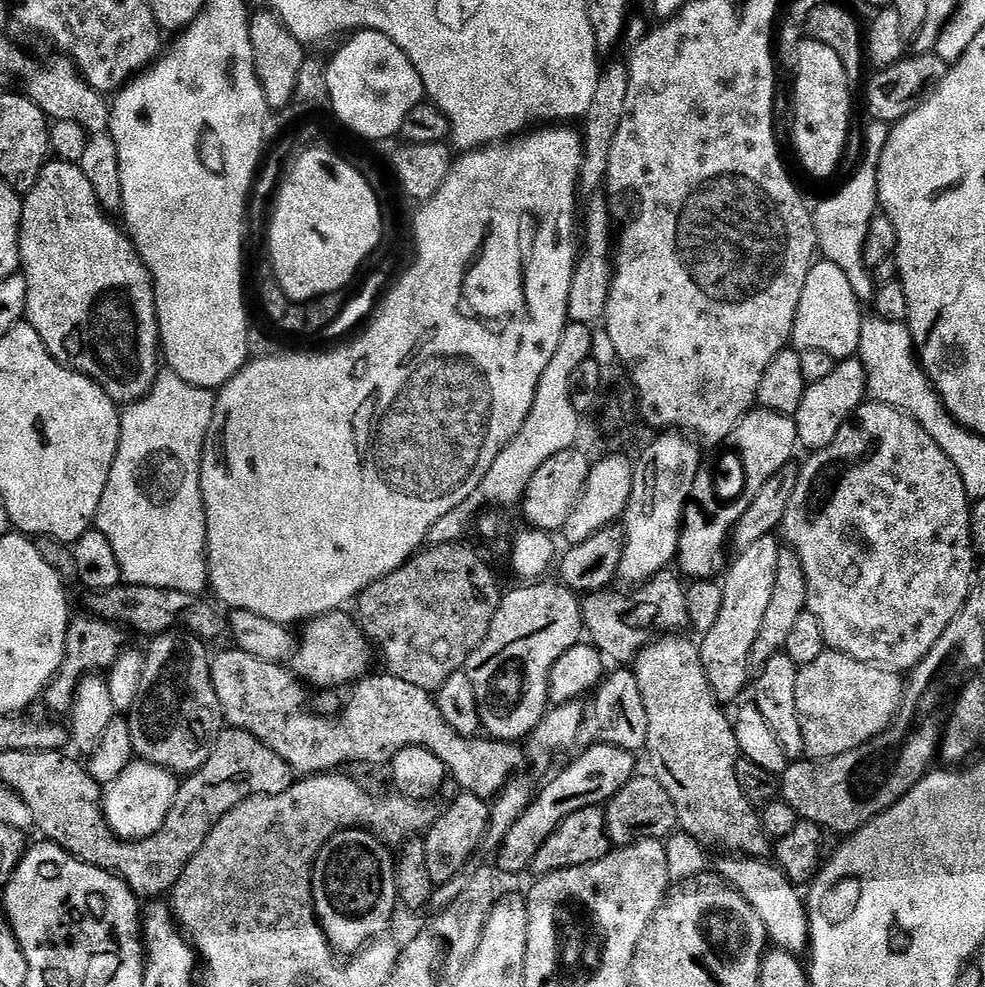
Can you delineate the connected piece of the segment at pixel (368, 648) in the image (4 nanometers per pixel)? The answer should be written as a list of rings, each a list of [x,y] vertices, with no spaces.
[[[337,610],[327,612],[325,616],[314,616],[311,620],[303,625],[304,633],[299,633],[298,643],[295,645],[290,661],[290,667],[305,685],[316,688],[340,688],[351,686],[358,680],[364,679],[369,675],[372,664],[372,656],[374,660],[374,648],[370,643],[363,627],[355,619],[352,620],[347,616],[347,611]]]

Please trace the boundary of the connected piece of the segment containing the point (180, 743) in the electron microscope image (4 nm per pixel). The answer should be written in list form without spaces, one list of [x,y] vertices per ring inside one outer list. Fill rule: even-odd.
[[[187,630],[163,632],[160,636],[151,637],[149,644],[142,670],[142,690],[138,690],[136,704],[127,717],[130,738],[134,738],[134,750],[139,759],[162,766],[173,774],[191,774],[204,765],[206,758],[210,758],[214,742],[226,727],[224,710],[218,702],[214,683],[214,664],[212,672],[212,664],[208,661],[209,645]]]

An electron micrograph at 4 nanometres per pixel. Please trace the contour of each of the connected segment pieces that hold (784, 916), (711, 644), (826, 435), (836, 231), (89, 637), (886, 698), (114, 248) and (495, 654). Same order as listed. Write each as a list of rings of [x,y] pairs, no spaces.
[[[728,854],[720,864],[719,879],[740,892],[746,902],[754,908],[754,914],[762,918],[769,941],[783,952],[800,954],[808,944],[808,905],[801,889],[786,878],[782,869],[764,858],[749,858],[739,854]]]
[[[775,535],[760,538],[747,548],[739,550],[737,560],[727,565],[722,576],[722,611],[719,612],[714,627],[703,633],[698,644],[710,690],[724,706],[732,703],[735,705],[741,699],[739,696],[743,694],[744,687],[747,684],[749,687],[750,684],[750,650],[754,650],[762,617],[766,614],[766,605],[774,594],[774,578],[778,574],[778,554],[782,544],[776,539]]]
[[[859,358],[836,363],[834,370],[830,370],[830,374],[822,378],[822,382],[808,385],[808,389],[802,394],[802,406],[798,406],[794,417],[797,441],[803,447],[805,444],[808,450],[830,446],[830,442],[834,442],[834,434],[838,434],[838,430],[851,418],[852,413],[865,403],[867,390],[866,370]]]
[[[869,123],[864,136],[868,139],[868,153],[864,156],[864,165],[852,176],[852,181],[845,188],[837,190],[833,196],[828,196],[820,205],[815,205],[814,219],[816,222],[816,243],[818,252],[823,259],[829,260],[846,278],[861,302],[872,299],[874,285],[871,271],[864,265],[864,239],[873,216],[878,212],[878,197],[876,194],[876,171],[882,158],[882,150],[888,141],[889,125]]]
[[[73,615],[69,619],[64,661],[42,697],[43,703],[48,703],[48,708],[52,712],[71,713],[72,699],[76,693],[76,683],[83,676],[100,674],[111,668],[112,663],[120,657],[121,652],[126,647],[126,641],[124,641],[126,632],[121,625],[114,624],[110,620],[103,620],[101,616],[83,615]]]
[[[826,650],[822,654],[818,654],[817,660],[810,662],[810,666],[800,669],[798,674],[798,686],[794,686],[794,702],[798,706],[798,726],[802,726],[802,742],[804,743],[804,756],[809,760],[829,760],[835,756],[846,754],[850,750],[860,748],[863,744],[870,743],[878,734],[882,734],[888,729],[893,718],[896,716],[897,710],[904,697],[905,681],[902,679],[901,673],[890,669],[882,668],[878,664],[867,664],[858,658],[850,658],[850,654],[842,654],[841,652],[833,652]]]
[[[49,159],[43,170],[38,174],[38,182],[26,193],[20,210],[20,268],[26,278],[26,320],[38,330],[46,350],[59,364],[74,368],[84,373],[92,380],[96,380],[110,394],[117,405],[127,406],[140,400],[154,386],[156,377],[162,371],[162,349],[160,346],[160,324],[156,320],[156,289],[152,286],[152,275],[144,264],[144,259],[136,253],[127,231],[121,225],[115,224],[113,217],[101,208],[98,198],[94,194],[94,186],[82,174],[79,163],[70,160]]]
[[[528,582],[525,588],[516,588],[513,592],[505,591],[500,598],[500,605],[494,614],[494,622],[490,622],[490,630],[486,638],[482,638],[482,646],[470,654],[466,665],[466,671],[470,682],[474,682],[474,694],[478,698],[478,714],[480,715],[480,727],[491,739],[503,740],[505,742],[520,742],[520,739],[531,737],[536,727],[544,720],[544,716],[550,711],[548,702],[548,683],[550,682],[550,670],[566,650],[570,650],[575,644],[581,643],[584,632],[584,619],[580,617],[581,597],[571,592],[565,584],[553,582],[553,584],[540,584],[544,582]]]

